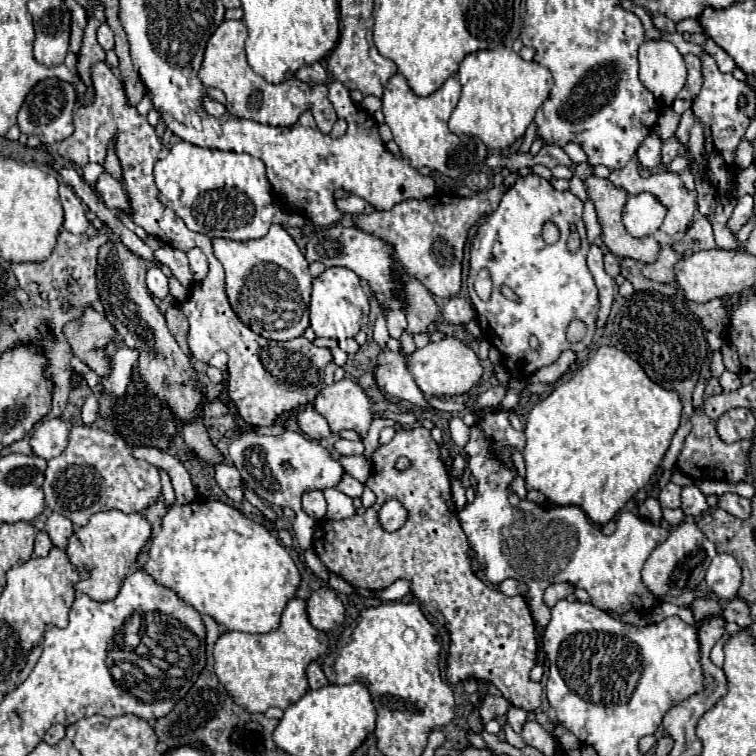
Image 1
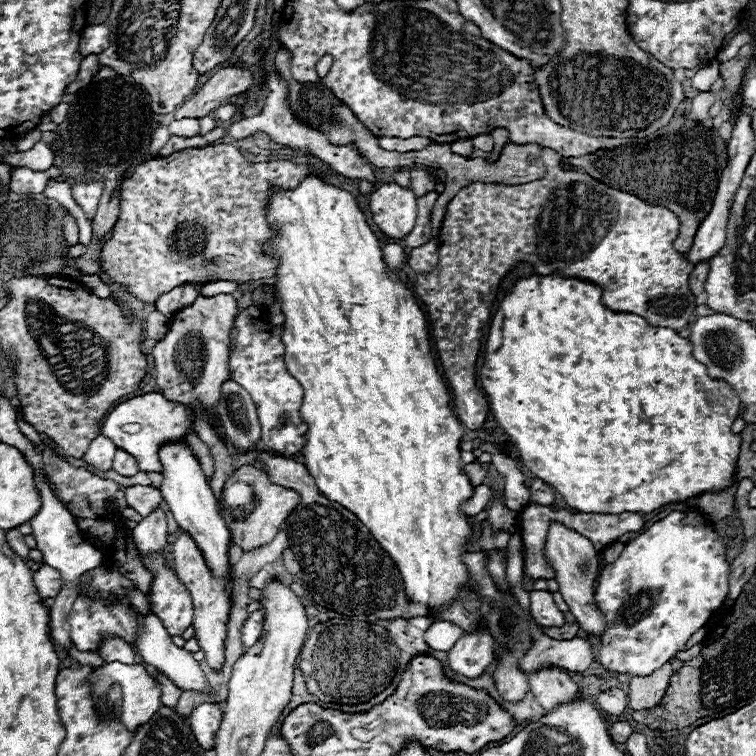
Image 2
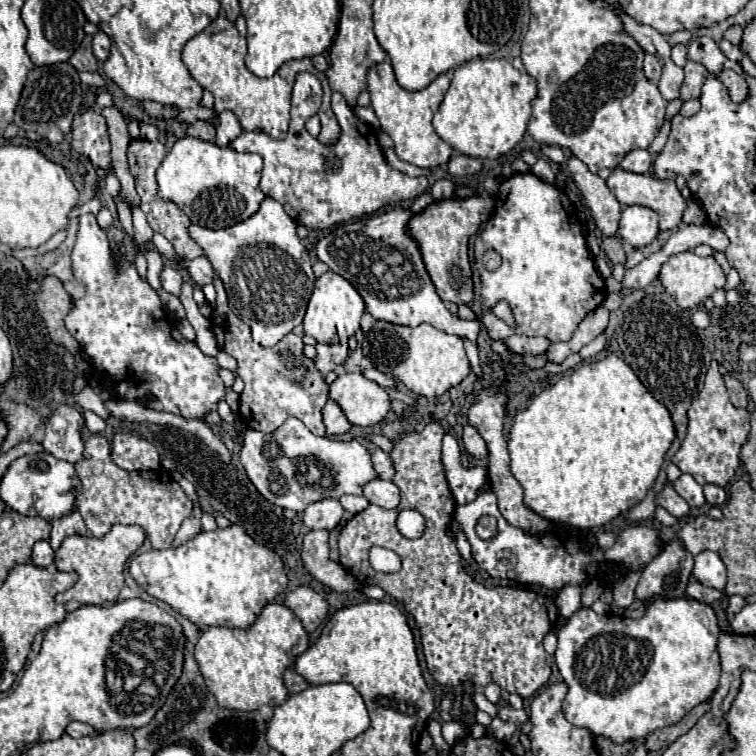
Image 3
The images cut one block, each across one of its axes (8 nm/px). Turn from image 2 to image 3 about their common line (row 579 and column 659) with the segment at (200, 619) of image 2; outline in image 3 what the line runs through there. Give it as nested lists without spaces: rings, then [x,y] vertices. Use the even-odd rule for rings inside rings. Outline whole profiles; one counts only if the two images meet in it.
[[[616,168],[610,174],[610,178],[606,180],[606,184],[622,206],[640,204],[640,206],[648,206],[654,212],[658,212],[660,230],[674,230],[682,222],[682,214],[686,210],[686,200],[682,198],[674,180],[660,180],[660,178],[652,178],[650,174],[634,174],[634,172],[626,172],[622,168]]]

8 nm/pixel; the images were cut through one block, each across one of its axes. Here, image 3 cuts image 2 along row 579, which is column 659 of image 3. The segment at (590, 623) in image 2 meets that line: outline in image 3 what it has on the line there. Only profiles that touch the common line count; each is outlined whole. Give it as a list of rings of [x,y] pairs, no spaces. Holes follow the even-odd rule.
[[[674,538],[664,544],[662,554],[658,554],[640,576],[636,586],[636,598],[648,600],[652,596],[660,598],[682,598],[686,596],[686,586],[692,578],[694,556],[684,548],[684,544]]]

